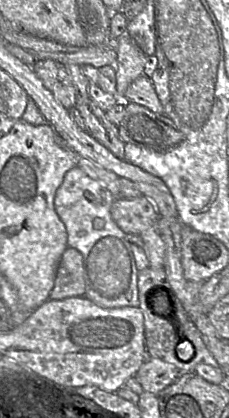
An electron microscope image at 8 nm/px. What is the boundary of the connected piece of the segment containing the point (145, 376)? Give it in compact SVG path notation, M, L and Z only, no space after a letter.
M146 359L135 377L143 390L158 395L180 375L177 369L159 360Z

